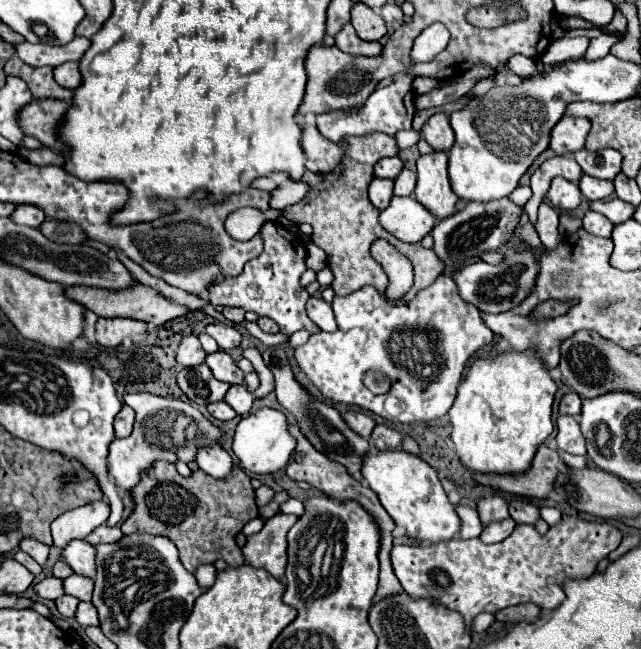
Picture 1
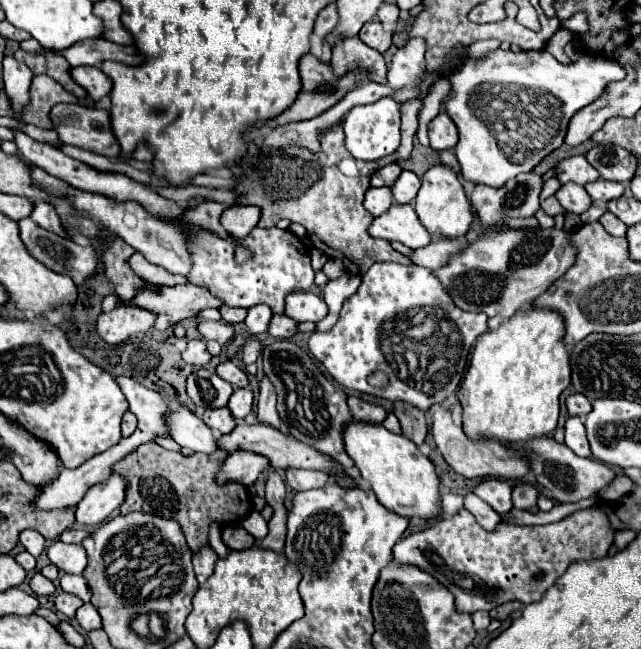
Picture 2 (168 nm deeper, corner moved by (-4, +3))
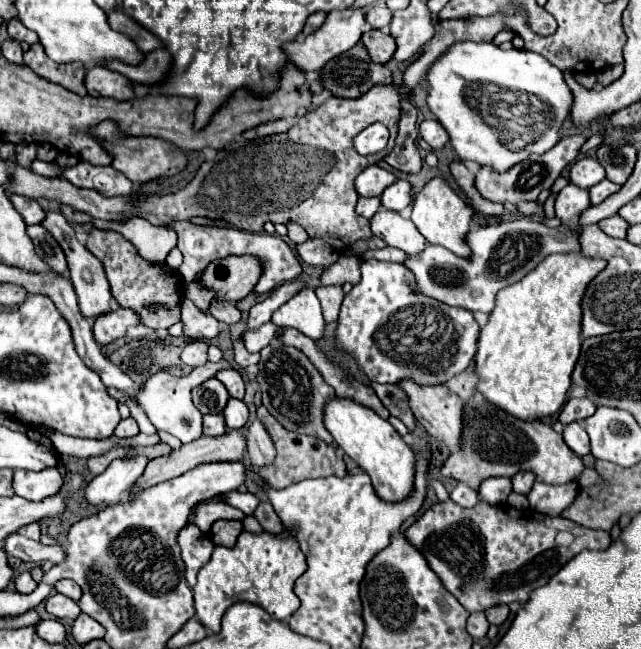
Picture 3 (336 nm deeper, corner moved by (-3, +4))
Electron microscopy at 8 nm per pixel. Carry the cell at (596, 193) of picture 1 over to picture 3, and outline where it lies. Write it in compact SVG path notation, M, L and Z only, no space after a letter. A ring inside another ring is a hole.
M602 180L602 182L598 182L596 186L590 188L590 200L592 200L592 204L596 206L596 204L604 202L610 194L614 194L614 192L618 192L618 190L620 190L620 186L616 186L614 182Z

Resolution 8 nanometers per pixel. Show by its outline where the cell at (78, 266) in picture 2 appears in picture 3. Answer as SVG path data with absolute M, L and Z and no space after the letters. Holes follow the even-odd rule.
M28 226L28 236L32 238L40 260L44 260L54 272L66 272L64 252L44 226Z

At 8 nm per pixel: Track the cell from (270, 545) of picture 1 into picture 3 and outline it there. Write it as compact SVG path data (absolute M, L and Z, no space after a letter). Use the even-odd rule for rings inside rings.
M254 418L250 422L250 426L246 428L246 444L248 444L246 456L256 466L266 466L276 456L274 444L268 438L268 432L264 430L264 426L262 426L262 422L258 418Z

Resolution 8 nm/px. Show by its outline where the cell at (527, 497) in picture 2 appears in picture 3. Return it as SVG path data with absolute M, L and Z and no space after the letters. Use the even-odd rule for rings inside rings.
M530 470L518 472L518 474L512 478L512 490L518 492L518 494L526 494L526 492L532 488L534 480L536 480L534 472L530 472Z

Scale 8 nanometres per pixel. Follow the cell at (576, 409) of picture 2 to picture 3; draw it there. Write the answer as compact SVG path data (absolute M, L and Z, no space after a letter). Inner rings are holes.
M570 398L562 412L560 412L560 422L562 424L572 424L572 422L580 422L586 420L588 416L592 416L596 412L596 404L590 398Z

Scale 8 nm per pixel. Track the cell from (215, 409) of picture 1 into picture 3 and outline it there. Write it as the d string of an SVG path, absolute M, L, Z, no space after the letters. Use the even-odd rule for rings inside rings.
M206 414L204 416L204 436L220 436L226 432L222 414Z

